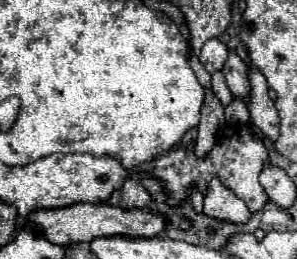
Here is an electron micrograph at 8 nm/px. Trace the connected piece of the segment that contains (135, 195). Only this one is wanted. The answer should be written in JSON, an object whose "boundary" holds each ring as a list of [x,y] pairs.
{"boundary":[[[126,179],[126,183],[118,191],[112,193],[108,203],[112,207],[120,207],[120,209],[146,209],[146,207],[150,207],[152,197],[140,181]]]}

